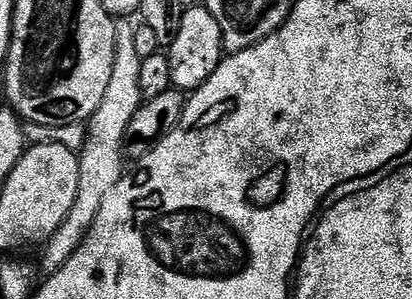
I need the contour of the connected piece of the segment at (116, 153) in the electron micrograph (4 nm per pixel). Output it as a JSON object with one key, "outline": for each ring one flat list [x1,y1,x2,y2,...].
{"outline":[[121,19,116,22,117,38,115,39,115,67,111,67,111,80,107,83,107,91,103,95,103,103,95,111,95,115,89,118,85,133,85,142,79,148,79,195,75,195,75,203,71,206,71,215,61,226,56,235,51,238,53,250,45,257,45,265,49,271,56,271,65,264,65,258,80,245,83,238,89,234,91,223,95,223,95,215,99,215,99,207,103,207,103,199,111,195,115,183,119,183,123,176,123,170,127,165,125,156,125,132,131,127,131,119,135,111,139,111,143,104,143,98,139,91,139,67,141,56,135,52,135,28,134,22,129,19]]}

